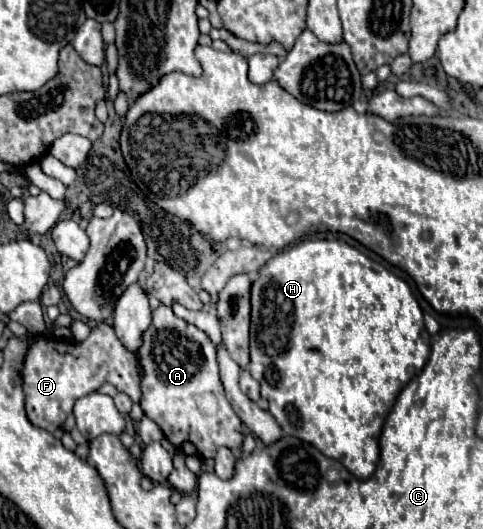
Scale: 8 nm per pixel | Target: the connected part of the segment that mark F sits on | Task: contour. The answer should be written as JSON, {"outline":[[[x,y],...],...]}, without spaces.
{"outline":[[[106,322],[96,324],[96,328],[82,344],[62,342],[46,336],[38,338],[28,348],[22,380],[28,420],[48,432],[62,428],[66,416],[72,412],[74,402],[90,392],[96,392],[104,382],[110,382],[120,392],[128,394],[132,402],[140,400],[140,374],[136,370],[136,358],[124,350],[124,344],[116,338],[112,326]]]}

